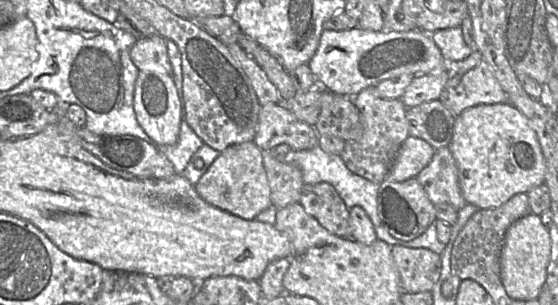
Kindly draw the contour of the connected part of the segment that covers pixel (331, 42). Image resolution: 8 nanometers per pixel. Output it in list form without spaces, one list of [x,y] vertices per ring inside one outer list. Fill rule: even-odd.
[[[357,26],[343,31],[323,30],[318,48],[307,65],[324,89],[334,94],[354,97],[368,87],[375,87],[401,74],[447,72],[450,76],[456,76],[475,68],[482,61],[482,54],[477,49],[464,60],[446,60],[431,34],[420,30],[371,31]]]

